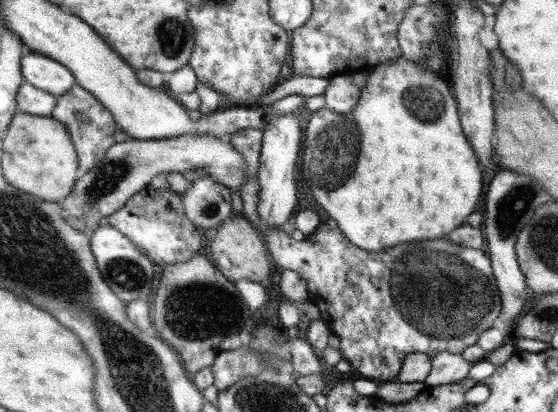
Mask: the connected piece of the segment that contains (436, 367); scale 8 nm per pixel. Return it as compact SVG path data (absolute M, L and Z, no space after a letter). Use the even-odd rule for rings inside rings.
M441 351L429 359L430 369L423 379L428 387L454 383L467 376L471 363L462 359L460 354Z

